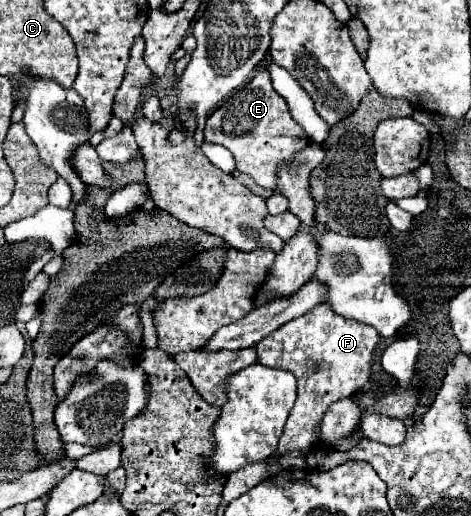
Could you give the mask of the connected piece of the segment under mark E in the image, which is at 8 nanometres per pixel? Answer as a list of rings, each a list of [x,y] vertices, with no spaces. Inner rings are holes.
[[[258,70],[256,76],[236,94],[232,94],[204,126],[204,140],[220,144],[236,158],[236,168],[254,178],[266,190],[278,190],[276,178],[282,164],[290,162],[302,148],[308,146],[308,136],[294,122],[286,100],[272,88],[268,70]]]

